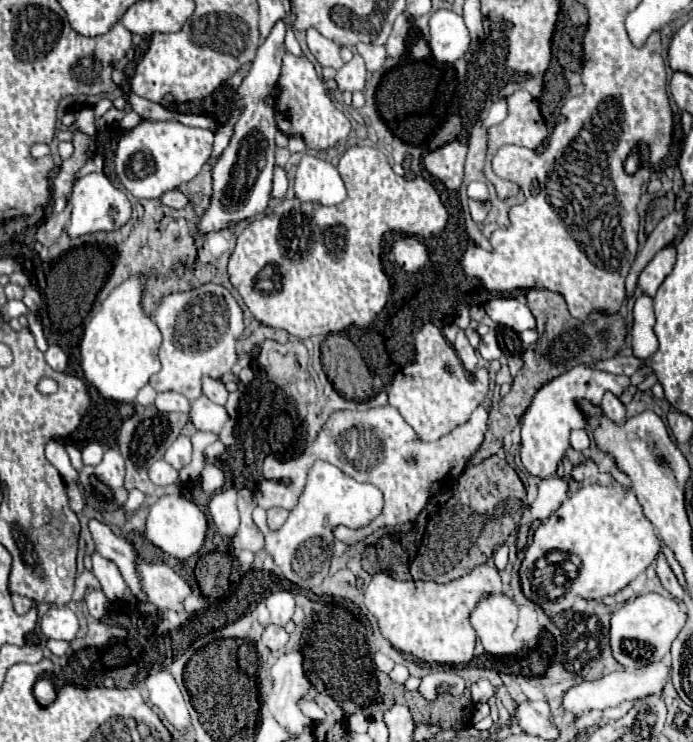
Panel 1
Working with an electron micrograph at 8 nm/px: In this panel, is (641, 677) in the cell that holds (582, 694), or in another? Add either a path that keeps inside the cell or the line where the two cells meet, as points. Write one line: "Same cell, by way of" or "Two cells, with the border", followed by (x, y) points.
Same cell, by way of (611, 693)

